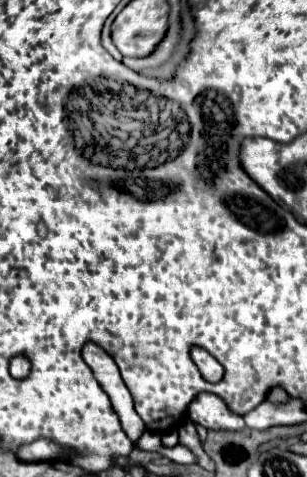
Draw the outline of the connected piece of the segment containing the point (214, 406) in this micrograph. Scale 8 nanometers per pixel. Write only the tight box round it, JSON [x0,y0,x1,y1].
[187,393,245,431]

